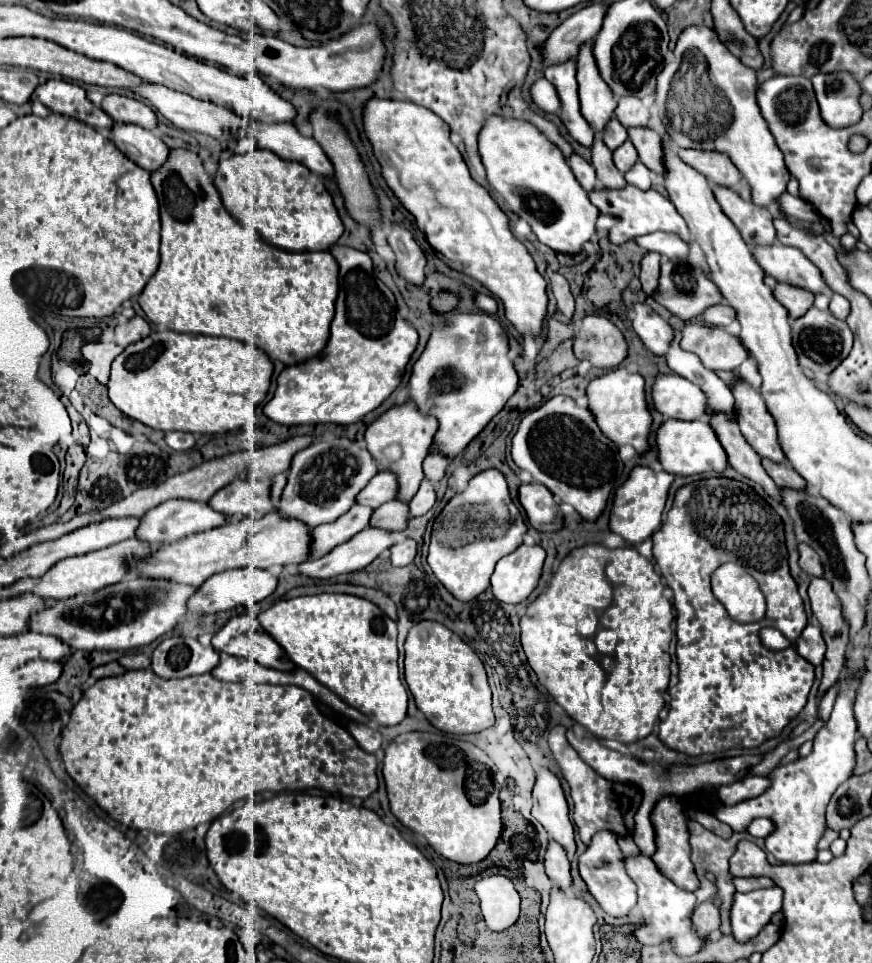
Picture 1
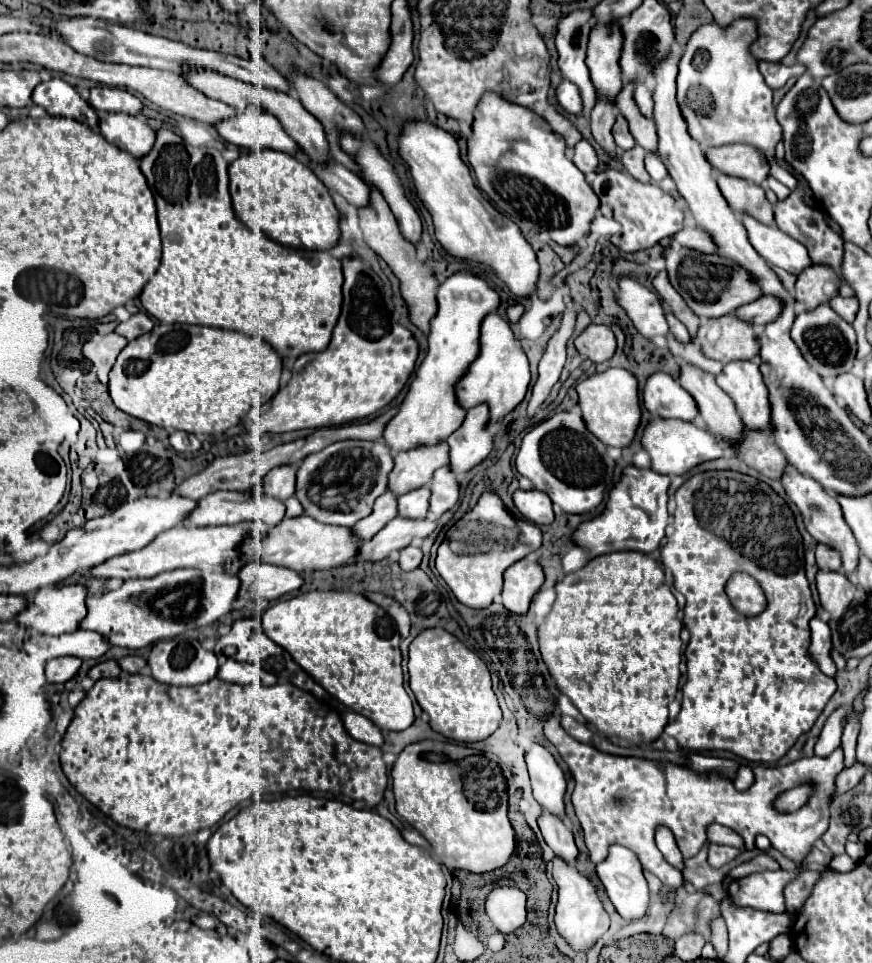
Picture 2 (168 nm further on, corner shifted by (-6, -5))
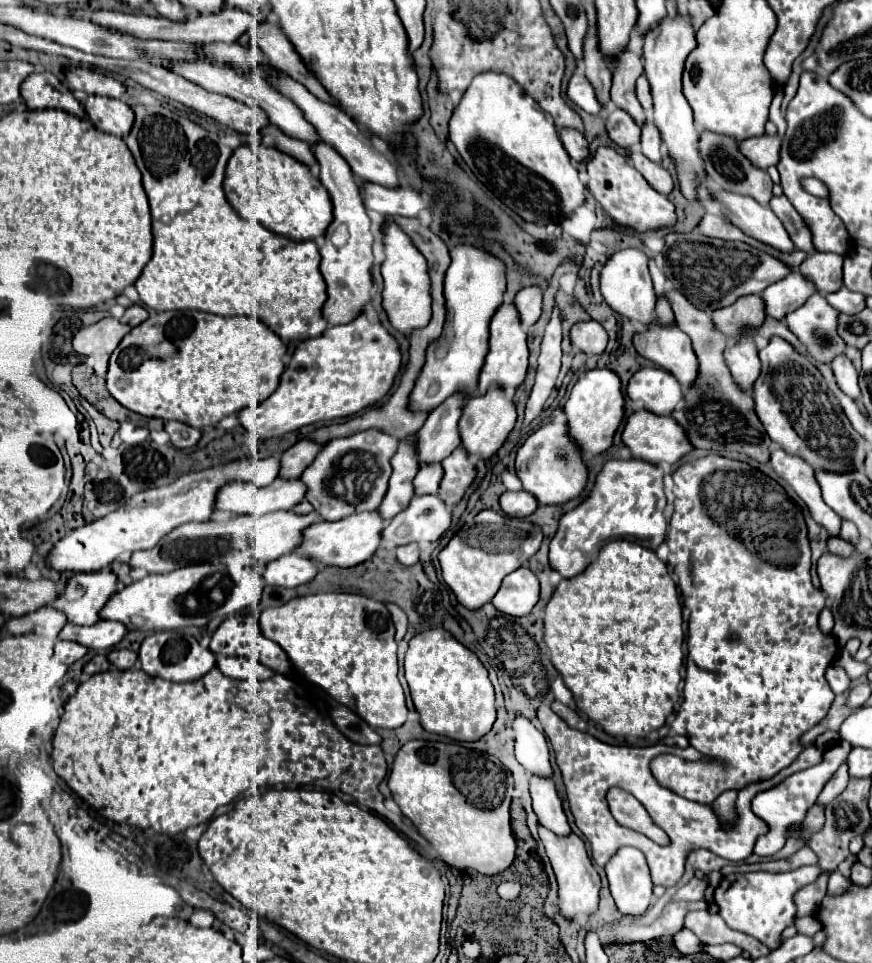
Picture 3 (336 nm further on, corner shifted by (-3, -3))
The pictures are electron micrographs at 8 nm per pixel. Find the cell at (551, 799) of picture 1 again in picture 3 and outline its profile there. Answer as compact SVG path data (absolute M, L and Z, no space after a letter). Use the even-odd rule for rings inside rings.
M516 715L514 719L514 733L516 733L516 759L518 763L534 775L552 777L552 767L548 761L548 745L546 737L522 715Z

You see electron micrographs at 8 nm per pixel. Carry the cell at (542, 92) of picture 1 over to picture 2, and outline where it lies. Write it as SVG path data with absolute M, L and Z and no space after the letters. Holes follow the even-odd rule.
M561 81L561 85L557 87L557 103L567 111L567 113L581 113L581 97L579 97L579 89L569 83L569 81Z

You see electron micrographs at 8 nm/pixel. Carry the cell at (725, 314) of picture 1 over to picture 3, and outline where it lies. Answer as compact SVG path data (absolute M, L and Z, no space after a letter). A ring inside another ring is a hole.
M792 271L784 279L780 279L780 283L770 285L762 293L762 299L766 303L766 315L784 319L814 293L816 287L812 287L812 281L804 279L804 275L800 275L798 271Z

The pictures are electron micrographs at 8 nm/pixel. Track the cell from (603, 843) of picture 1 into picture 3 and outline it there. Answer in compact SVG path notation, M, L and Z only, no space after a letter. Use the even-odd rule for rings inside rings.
M622 847L606 865L610 891L622 915L642 915L652 899L652 879L644 853Z

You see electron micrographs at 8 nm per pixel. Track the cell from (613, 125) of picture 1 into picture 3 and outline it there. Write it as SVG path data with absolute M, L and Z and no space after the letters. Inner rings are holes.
M614 109L606 119L608 135L620 147L638 147L640 143L640 127L638 123L622 109Z

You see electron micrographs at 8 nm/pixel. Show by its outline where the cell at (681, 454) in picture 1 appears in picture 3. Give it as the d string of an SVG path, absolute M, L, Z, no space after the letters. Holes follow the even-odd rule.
M634 411L624 425L622 433L624 445L630 449L632 457L636 459L646 459L650 463L676 463L684 453L692 449L684 429L672 419L672 417L660 417L650 411Z

